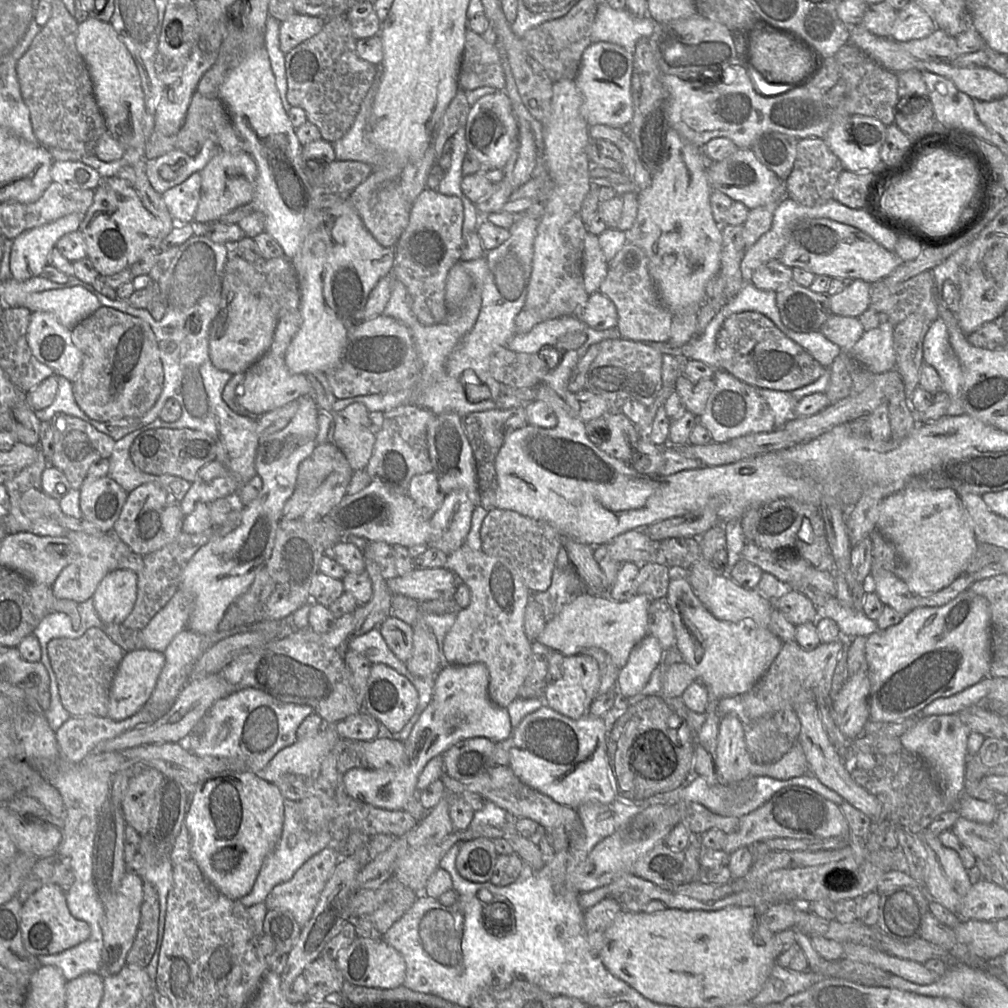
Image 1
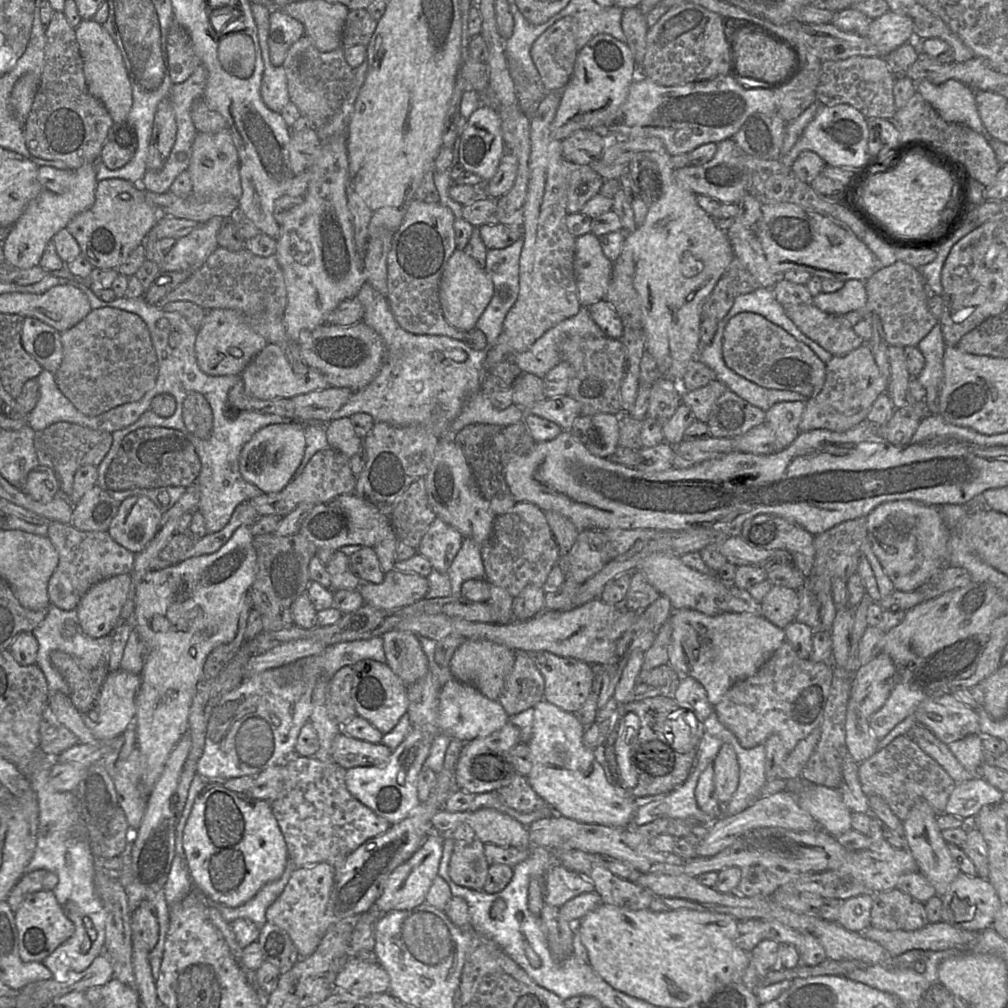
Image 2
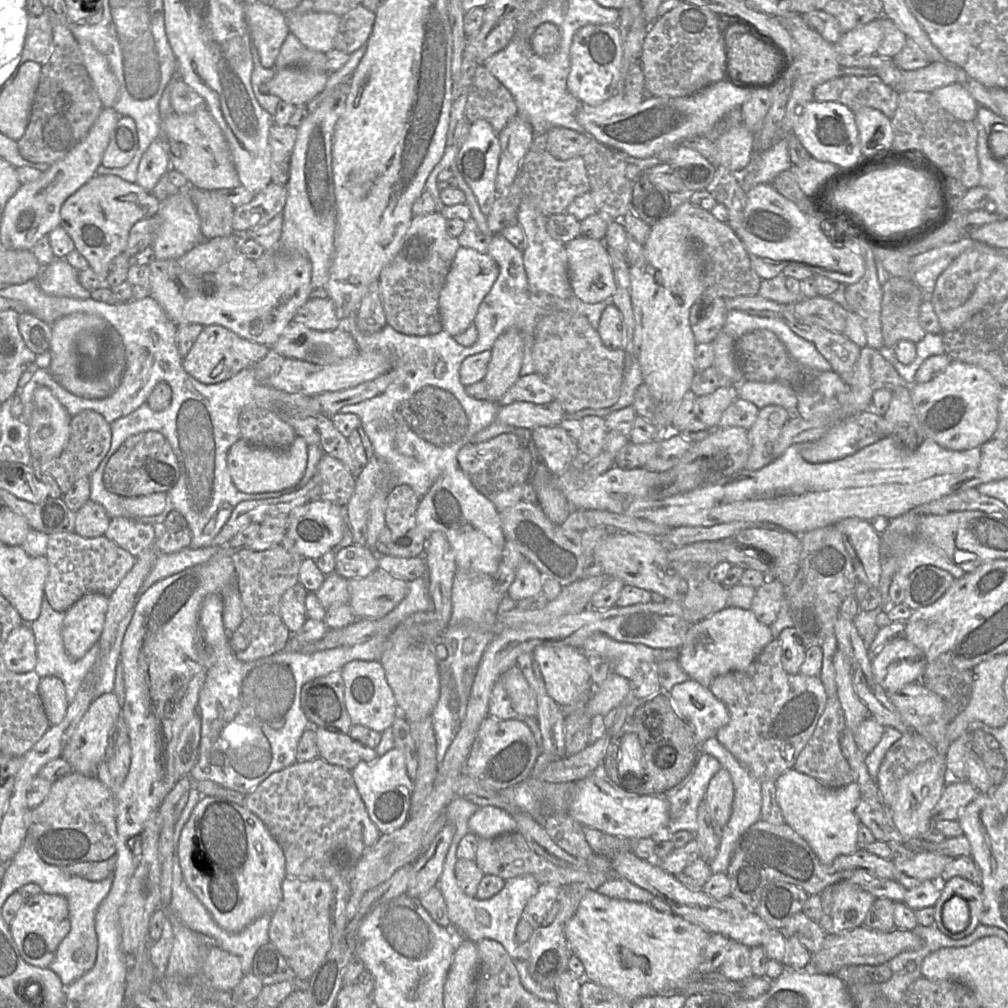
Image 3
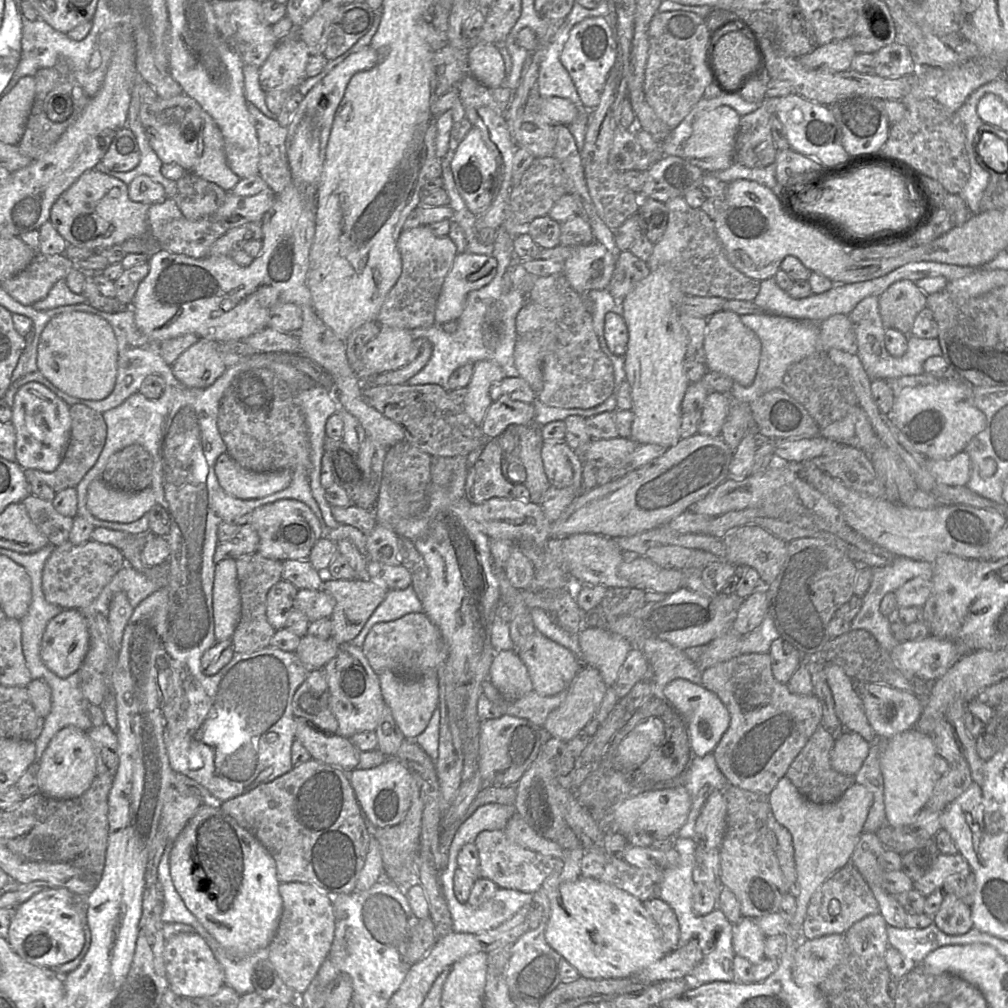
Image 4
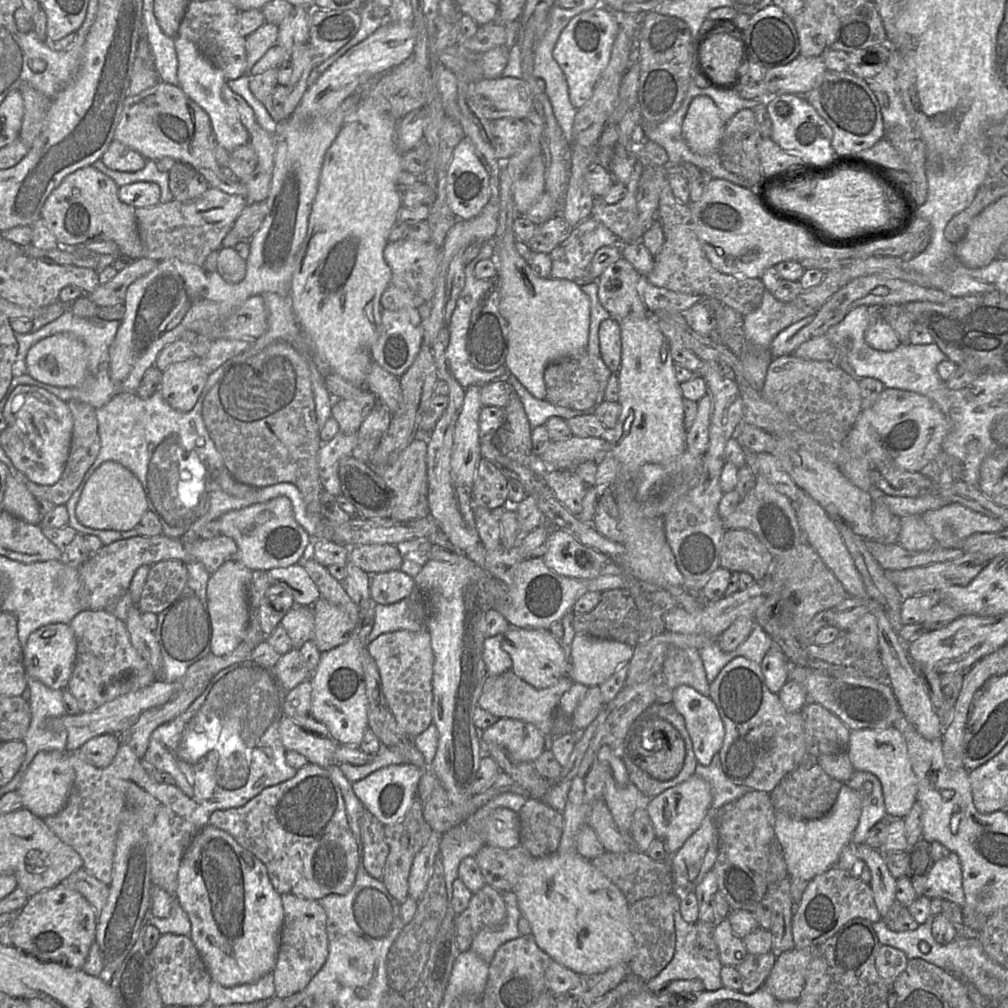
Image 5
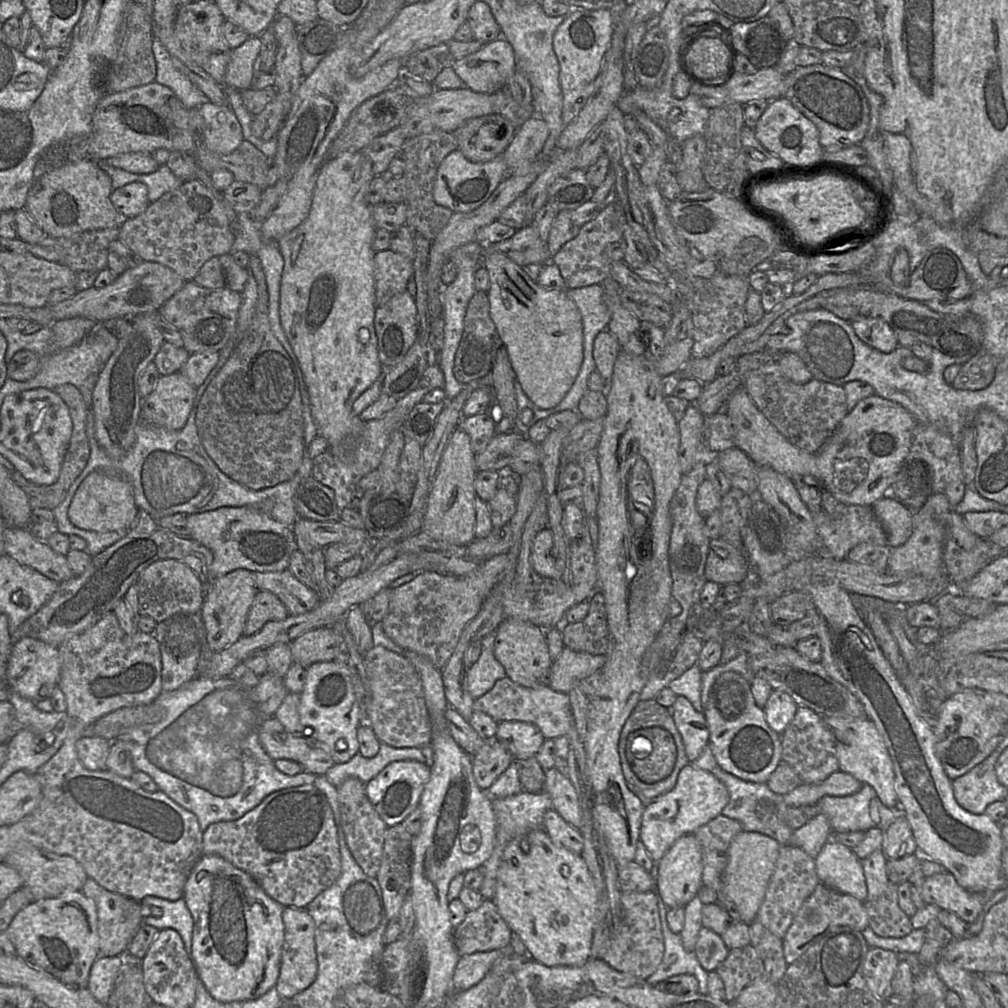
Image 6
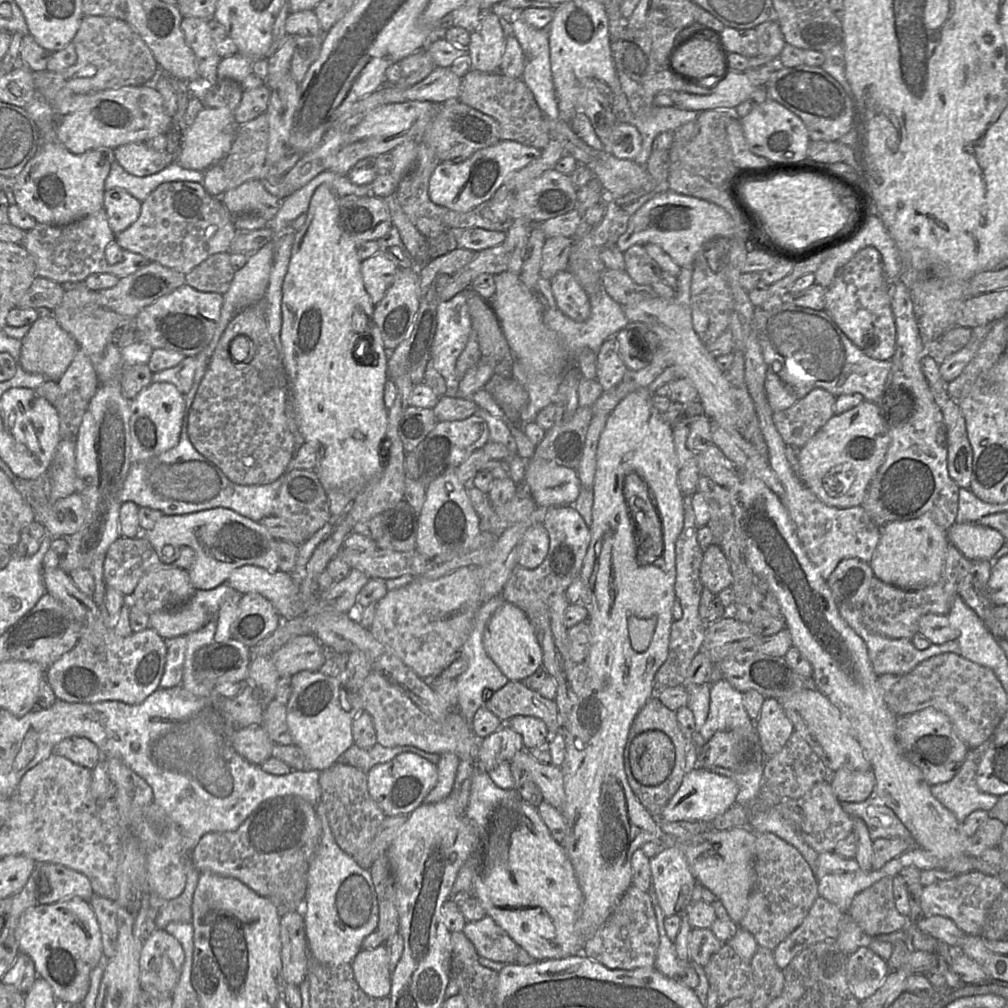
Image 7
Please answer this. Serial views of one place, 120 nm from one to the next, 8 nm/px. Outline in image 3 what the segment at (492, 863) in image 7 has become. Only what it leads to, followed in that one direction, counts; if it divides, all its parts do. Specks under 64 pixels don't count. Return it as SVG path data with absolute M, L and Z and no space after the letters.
M589 889L587 890L585 896L581 899L575 914L566 923L564 931L565 931L565 936L566 936L566 939L567 939L567 942L568 942L568 945L569 945L571 953L574 954L575 956L577 956L580 959L580 961L582 962L583 966L584 966L584 969L585 969L584 980L588 980L588 981L593 982L595 984L598 984L598 985L600 985L602 987L611 989L615 993L619 994L620 996L626 998L626 999L629 999L631 1001L635 1001L635 1000L637 1000L639 998L644 998L644 997L648 997L648 996L679 996L680 994L676 994L676 990L679 989L679 982L683 982L683 980L686 980L692 974L697 972L699 964L701 963L701 954L702 954L702 952L704 950L704 947L706 946L706 944L707 944L707 942L709 940L710 934L717 934L717 933L708 933L704 929L702 929L700 926L698 926L696 924L693 924L691 922L688 922L688 921L684 920L683 918L677 916L674 913L661 913L661 912L658 912L658 911L654 910L653 908L651 908L648 903L610 898L608 896L605 896L605 895L602 895L602 894L598 893L596 890L589 890Z

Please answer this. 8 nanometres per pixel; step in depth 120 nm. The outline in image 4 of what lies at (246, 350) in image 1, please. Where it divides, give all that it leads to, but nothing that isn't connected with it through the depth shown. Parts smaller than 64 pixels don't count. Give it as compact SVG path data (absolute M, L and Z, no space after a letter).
M198 338L173 363L175 378L189 388L207 388L227 369L219 353L219 343Z

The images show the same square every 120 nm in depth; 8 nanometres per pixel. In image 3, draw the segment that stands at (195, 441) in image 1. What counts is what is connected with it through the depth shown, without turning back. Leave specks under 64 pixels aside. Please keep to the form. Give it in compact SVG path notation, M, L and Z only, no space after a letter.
M157 431L127 438L110 458L103 475L105 488L121 497L140 497L171 490L180 477L179 464L168 440Z

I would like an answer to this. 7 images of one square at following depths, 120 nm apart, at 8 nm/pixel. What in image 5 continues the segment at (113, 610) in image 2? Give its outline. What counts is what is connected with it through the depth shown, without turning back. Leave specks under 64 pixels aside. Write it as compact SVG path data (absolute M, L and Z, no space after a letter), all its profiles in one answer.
M54 623L33 632L23 648L25 671L33 678L54 690L65 690L71 678L76 659L76 639L69 624Z

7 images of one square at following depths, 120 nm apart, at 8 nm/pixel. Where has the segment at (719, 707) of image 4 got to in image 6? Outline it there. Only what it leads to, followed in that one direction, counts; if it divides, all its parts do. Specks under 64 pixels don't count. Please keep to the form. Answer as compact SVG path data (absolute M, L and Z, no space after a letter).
M677 696L671 707L674 723L681 735L690 762L697 759L709 746L709 729L703 712L694 709L690 701Z

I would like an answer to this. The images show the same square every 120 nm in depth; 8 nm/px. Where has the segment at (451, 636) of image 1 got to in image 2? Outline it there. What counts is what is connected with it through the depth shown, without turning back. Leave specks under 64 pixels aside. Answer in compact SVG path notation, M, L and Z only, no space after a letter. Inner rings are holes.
M516 503L507 513L496 516L488 539L481 545L485 578L490 584L487 602L504 617L513 618L513 599L527 586L544 588L551 569L560 558L545 512L532 503ZM467 639L455 650L449 666L455 679L475 687L486 698L497 701L515 659L516 651L503 645L485 640Z

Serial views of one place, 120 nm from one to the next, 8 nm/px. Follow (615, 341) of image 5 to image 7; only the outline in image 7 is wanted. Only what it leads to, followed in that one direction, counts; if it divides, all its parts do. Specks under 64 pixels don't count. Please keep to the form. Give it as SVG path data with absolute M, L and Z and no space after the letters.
M613 339L606 340L596 354L596 380L602 392L609 392L623 379L627 369Z

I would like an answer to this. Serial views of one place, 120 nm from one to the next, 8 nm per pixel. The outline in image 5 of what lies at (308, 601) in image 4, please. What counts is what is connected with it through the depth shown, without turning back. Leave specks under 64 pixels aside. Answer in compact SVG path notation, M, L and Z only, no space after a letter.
M294 605L278 626L286 631L292 648L300 649L307 640L311 639L314 623L312 606Z

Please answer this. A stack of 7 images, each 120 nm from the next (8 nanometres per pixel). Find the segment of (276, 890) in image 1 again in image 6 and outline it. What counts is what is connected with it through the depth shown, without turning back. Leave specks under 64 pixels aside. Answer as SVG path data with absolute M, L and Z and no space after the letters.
M292 907L284 908L283 922L285 926L285 937L276 989L283 1000L290 1000L298 993L307 989L317 976L318 965L315 948L315 924L306 909Z

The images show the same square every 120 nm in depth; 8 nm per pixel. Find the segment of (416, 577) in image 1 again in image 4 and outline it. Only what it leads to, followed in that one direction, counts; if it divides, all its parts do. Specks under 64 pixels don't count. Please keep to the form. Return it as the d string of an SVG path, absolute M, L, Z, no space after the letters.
M329 579L323 584L323 590L335 600L331 620L331 637L339 644L351 643L361 632L376 608L384 600L388 590L369 579L337 580Z

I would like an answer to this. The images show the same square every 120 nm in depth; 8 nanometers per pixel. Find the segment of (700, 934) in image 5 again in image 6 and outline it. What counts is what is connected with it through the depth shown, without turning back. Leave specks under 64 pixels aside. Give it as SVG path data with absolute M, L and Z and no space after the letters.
M657 883L655 889L651 892L655 893L658 898L658 910L665 952L661 964L646 981L653 986L657 986L671 977L690 974L698 980L699 986L697 993L707 995L708 972L701 966L694 951L685 950L680 935L670 930L666 919L669 908L665 906L658 894Z

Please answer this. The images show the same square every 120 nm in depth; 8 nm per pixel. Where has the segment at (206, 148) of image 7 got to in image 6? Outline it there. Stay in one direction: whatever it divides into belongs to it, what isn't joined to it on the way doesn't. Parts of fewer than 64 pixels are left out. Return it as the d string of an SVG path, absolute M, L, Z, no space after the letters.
M208 102L199 109L205 123L203 141L206 148L221 155L233 152L244 137L242 127L230 106Z

